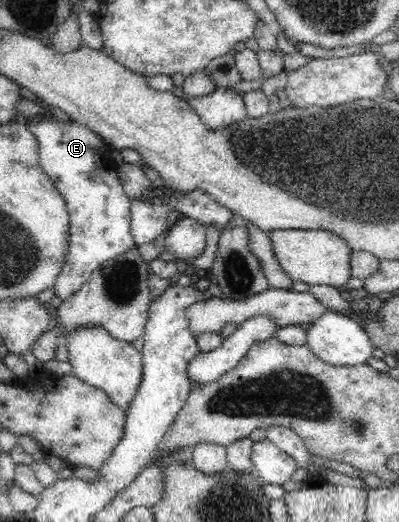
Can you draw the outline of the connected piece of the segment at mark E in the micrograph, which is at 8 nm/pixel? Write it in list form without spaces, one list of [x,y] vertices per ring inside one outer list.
[[[34,115],[25,125],[33,137],[37,138],[40,166],[56,184],[56,188],[65,199],[70,215],[67,261],[53,285],[54,295],[64,302],[91,279],[92,273],[103,262],[115,259],[137,247],[131,231],[132,199],[125,193],[124,184],[120,182],[120,176],[116,172],[117,164],[111,159],[113,149],[100,138],[100,135],[97,135],[96,131],[71,118],[69,122],[58,121],[54,116],[47,115],[44,120],[37,120],[39,119]]]

